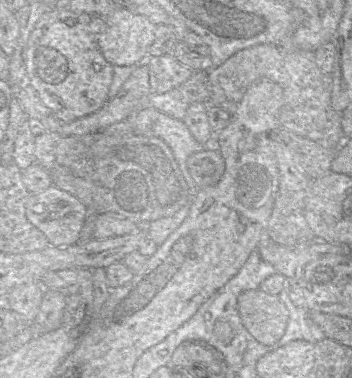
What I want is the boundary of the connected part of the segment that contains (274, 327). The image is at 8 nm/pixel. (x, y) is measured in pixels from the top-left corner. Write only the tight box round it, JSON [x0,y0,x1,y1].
[238,290,290,344]

